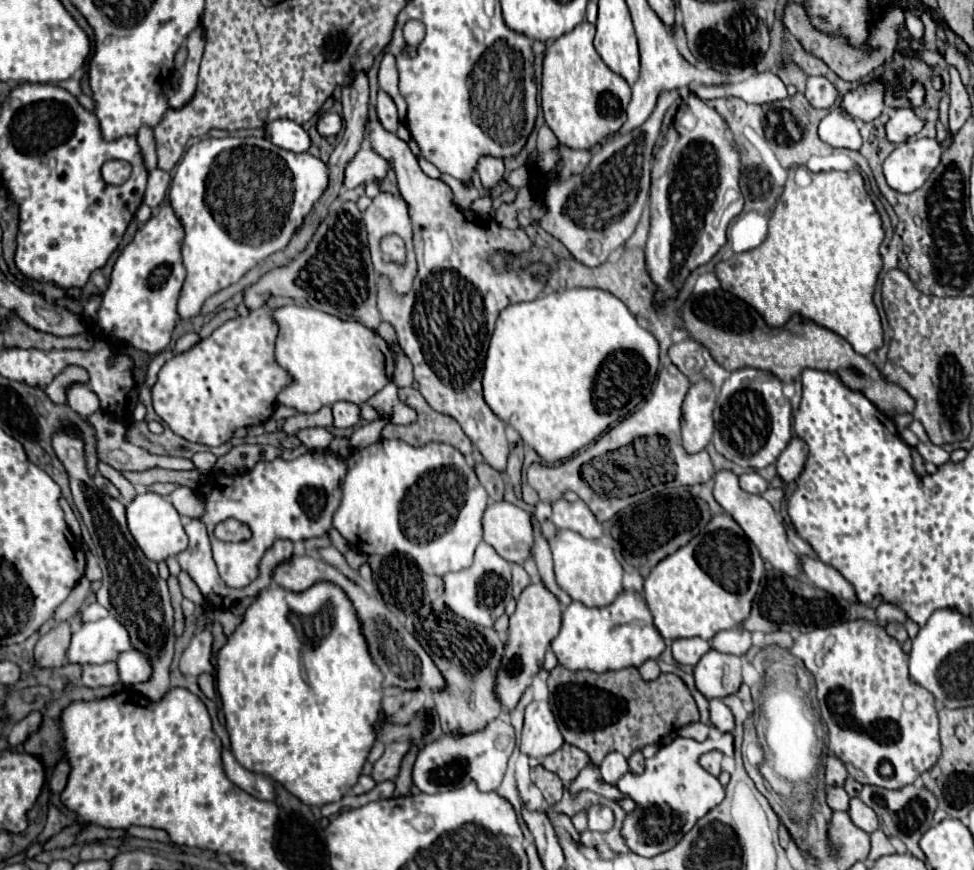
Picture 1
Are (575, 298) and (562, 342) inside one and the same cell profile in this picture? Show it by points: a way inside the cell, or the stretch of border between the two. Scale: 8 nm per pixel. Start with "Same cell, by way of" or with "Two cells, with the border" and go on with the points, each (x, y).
Same cell, by way of (555, 321)

